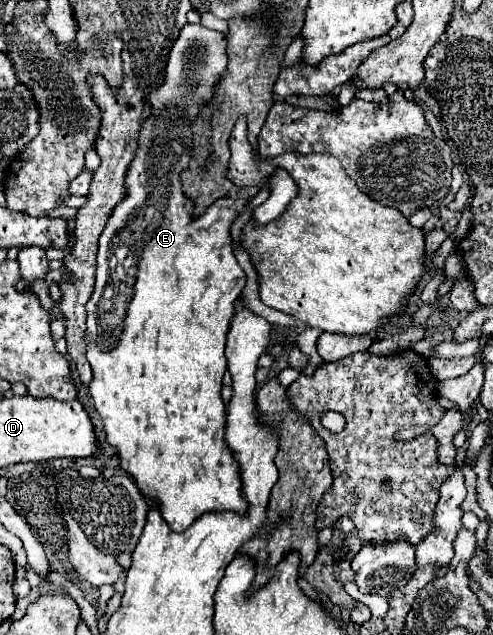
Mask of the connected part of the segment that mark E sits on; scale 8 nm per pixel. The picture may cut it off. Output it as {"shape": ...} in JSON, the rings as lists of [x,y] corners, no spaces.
{"shape":[[[185,25],[181,29],[179,39],[175,41],[171,55],[169,55],[169,63],[167,63],[167,75],[165,75],[165,83],[149,93],[149,103],[151,103],[151,117],[145,119],[143,127],[141,127],[141,137],[139,137],[139,149],[137,155],[131,163],[131,169],[127,173],[127,197],[113,209],[105,231],[101,233],[99,239],[99,253],[97,253],[97,283],[95,283],[95,291],[91,295],[91,299],[87,301],[85,309],[87,309],[87,329],[85,329],[85,343],[87,343],[87,361],[91,365],[93,371],[93,381],[89,385],[89,393],[93,397],[95,409],[101,415],[103,421],[103,431],[105,431],[105,441],[115,449],[117,457],[119,457],[119,465],[121,469],[131,475],[135,479],[135,483],[139,485],[139,491],[143,493],[143,497],[157,505],[161,511],[161,517],[167,521],[167,525],[171,527],[171,531],[185,531],[197,517],[201,517],[203,513],[209,511],[233,511],[243,515],[247,511],[247,501],[241,493],[241,475],[239,475],[239,465],[225,441],[225,423],[227,423],[227,409],[225,403],[221,399],[221,381],[223,381],[223,373],[227,369],[225,365],[225,337],[229,331],[229,323],[233,319],[235,313],[235,301],[241,295],[243,287],[245,287],[245,273],[239,267],[235,255],[233,255],[233,247],[231,247],[231,235],[229,235],[229,227],[233,223],[233,219],[247,207],[247,201],[241,199],[235,201],[231,197],[223,197],[219,201],[215,201],[215,205],[211,205],[201,217],[193,219],[193,205],[191,201],[183,195],[181,191],[181,181],[179,175],[181,171],[189,165],[191,161],[191,125],[199,113],[199,109],[203,109],[205,101],[209,101],[211,91],[215,81],[219,79],[219,73],[223,73],[227,69],[227,53],[225,53],[225,35],[219,31],[211,31],[205,29],[203,25]]]}

